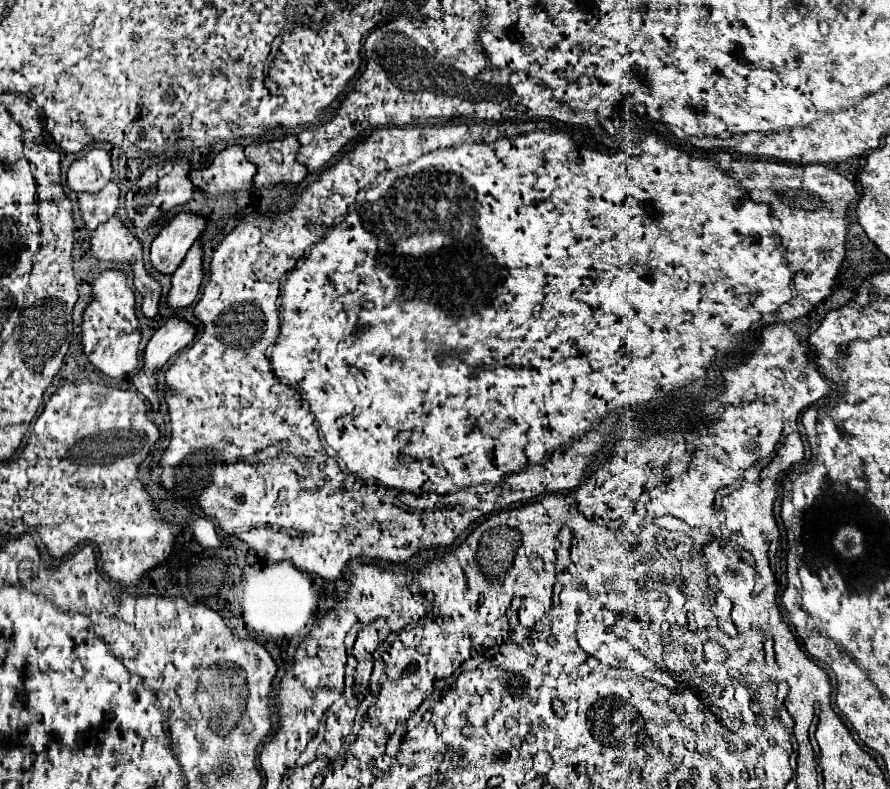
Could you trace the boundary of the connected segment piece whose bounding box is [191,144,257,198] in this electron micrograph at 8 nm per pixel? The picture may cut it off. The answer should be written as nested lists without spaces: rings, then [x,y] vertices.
[[[233,144],[221,150],[207,170],[193,170],[191,180],[197,188],[203,188],[209,196],[233,194],[247,190],[255,178],[255,164],[247,160],[243,146]]]

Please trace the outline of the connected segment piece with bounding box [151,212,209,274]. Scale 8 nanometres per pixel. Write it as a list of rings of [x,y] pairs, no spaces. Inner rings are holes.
[[[175,214],[151,244],[151,264],[163,274],[173,274],[193,242],[205,230],[207,220],[209,216],[205,214]]]

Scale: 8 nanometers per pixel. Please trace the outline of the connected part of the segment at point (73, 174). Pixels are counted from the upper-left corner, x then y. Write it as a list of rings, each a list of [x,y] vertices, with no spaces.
[[[89,148],[67,170],[67,184],[77,194],[99,192],[111,178],[111,158],[103,148]]]

